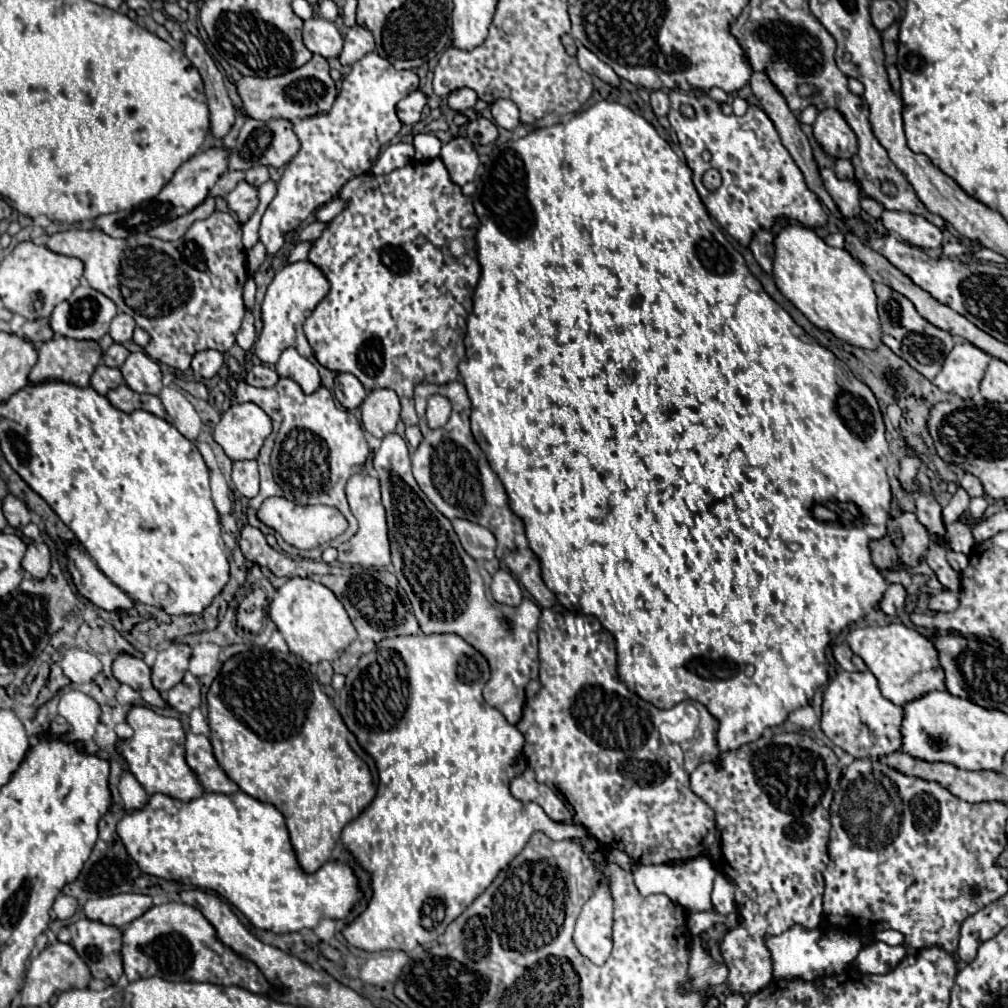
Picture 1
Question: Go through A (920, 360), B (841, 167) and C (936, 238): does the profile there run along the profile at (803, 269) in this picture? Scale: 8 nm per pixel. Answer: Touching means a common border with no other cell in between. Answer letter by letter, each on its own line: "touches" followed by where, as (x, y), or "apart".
A: touches (877, 312)
B: apart
C: apart

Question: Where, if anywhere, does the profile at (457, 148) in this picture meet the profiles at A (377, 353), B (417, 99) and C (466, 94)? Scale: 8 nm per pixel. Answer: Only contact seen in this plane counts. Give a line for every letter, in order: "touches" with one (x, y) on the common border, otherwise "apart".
A: touches (448, 172)
B: apart
C: apart

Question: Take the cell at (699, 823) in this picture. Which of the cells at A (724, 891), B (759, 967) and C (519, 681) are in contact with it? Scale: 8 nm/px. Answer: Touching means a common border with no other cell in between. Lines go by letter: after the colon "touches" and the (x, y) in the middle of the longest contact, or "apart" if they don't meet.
A: apart
B: touches (704, 800)
C: touches (537, 644)

